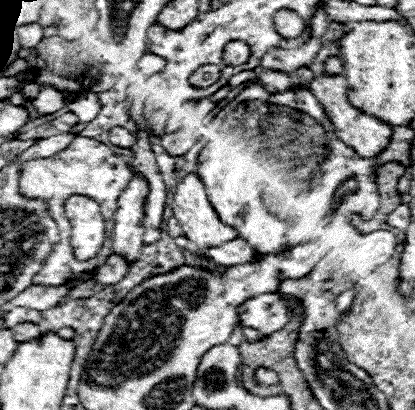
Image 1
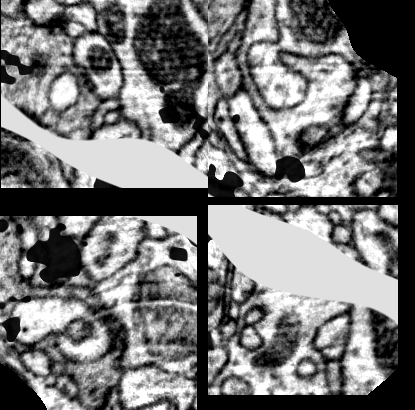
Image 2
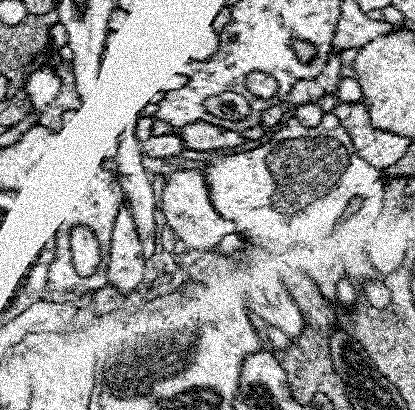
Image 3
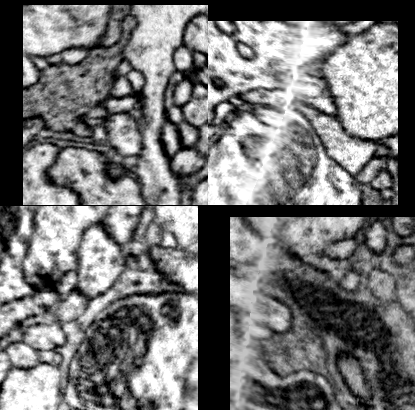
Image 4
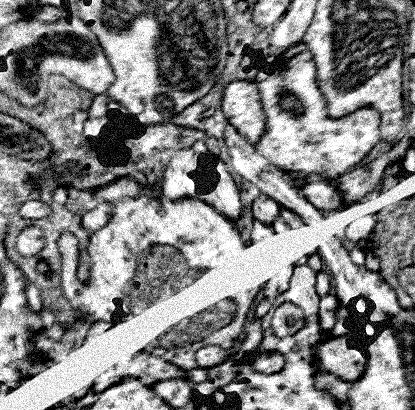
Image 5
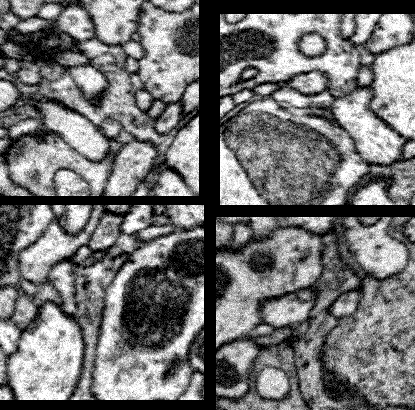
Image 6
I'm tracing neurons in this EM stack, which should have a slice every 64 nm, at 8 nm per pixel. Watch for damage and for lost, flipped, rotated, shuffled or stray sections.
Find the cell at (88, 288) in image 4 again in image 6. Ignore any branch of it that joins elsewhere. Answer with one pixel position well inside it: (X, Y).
(132, 164)

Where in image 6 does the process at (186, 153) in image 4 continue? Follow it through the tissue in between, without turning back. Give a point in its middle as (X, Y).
(175, 111)

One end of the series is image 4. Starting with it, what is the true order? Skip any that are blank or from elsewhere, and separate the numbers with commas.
4, 5, 3, 1, 2, 6

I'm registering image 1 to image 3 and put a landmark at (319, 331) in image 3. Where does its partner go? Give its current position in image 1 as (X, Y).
(294, 330)

